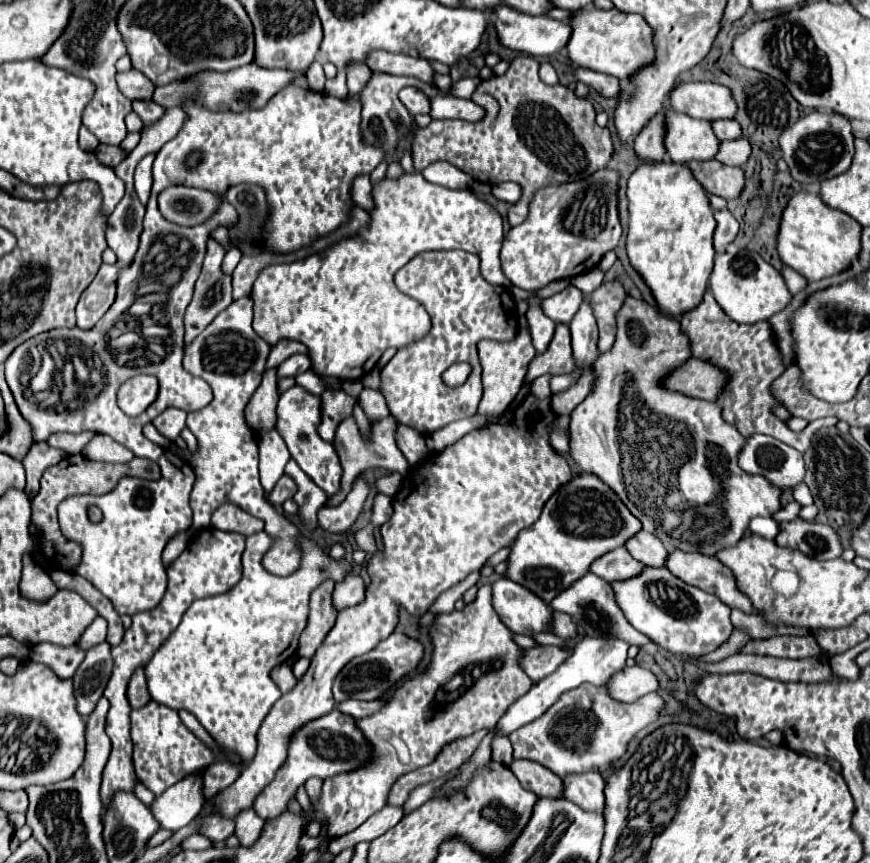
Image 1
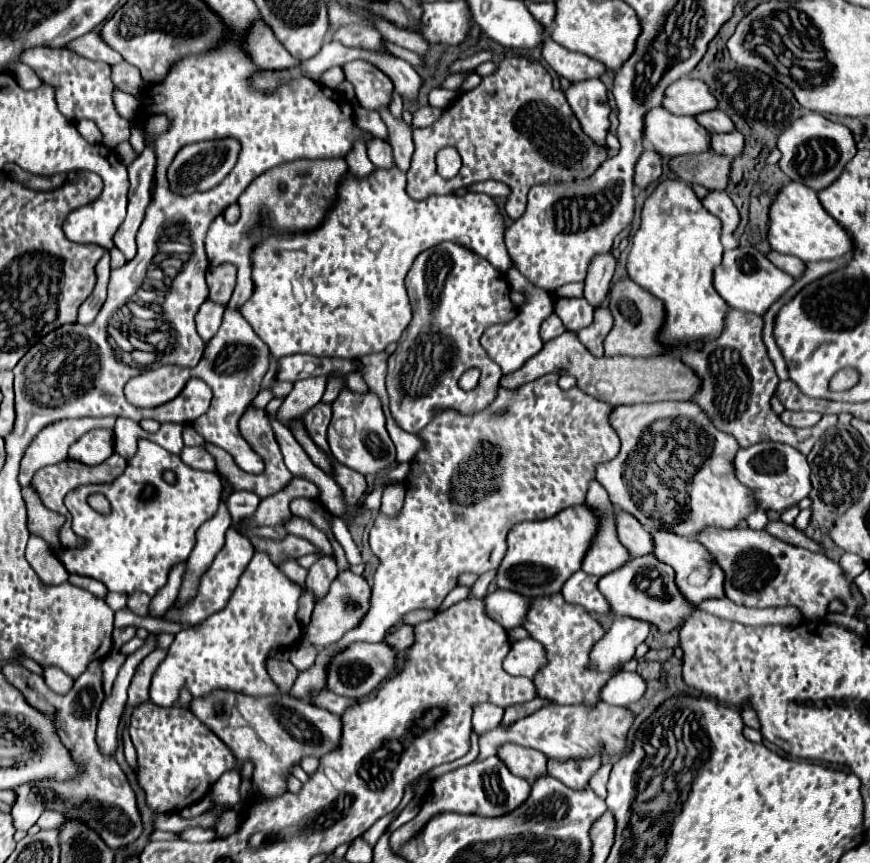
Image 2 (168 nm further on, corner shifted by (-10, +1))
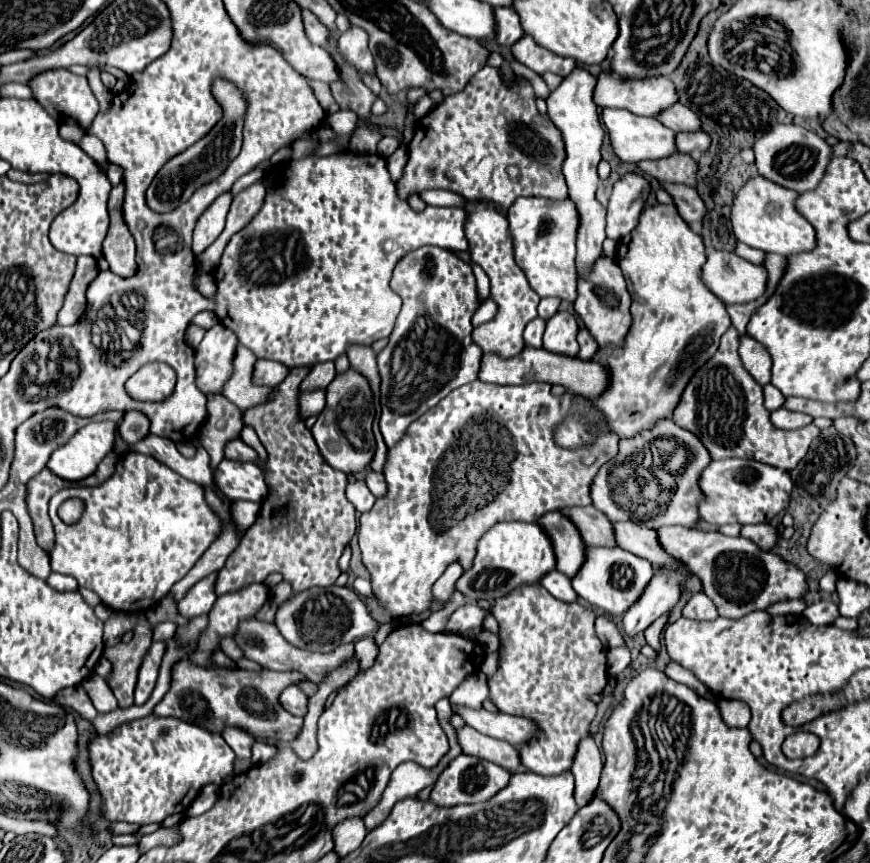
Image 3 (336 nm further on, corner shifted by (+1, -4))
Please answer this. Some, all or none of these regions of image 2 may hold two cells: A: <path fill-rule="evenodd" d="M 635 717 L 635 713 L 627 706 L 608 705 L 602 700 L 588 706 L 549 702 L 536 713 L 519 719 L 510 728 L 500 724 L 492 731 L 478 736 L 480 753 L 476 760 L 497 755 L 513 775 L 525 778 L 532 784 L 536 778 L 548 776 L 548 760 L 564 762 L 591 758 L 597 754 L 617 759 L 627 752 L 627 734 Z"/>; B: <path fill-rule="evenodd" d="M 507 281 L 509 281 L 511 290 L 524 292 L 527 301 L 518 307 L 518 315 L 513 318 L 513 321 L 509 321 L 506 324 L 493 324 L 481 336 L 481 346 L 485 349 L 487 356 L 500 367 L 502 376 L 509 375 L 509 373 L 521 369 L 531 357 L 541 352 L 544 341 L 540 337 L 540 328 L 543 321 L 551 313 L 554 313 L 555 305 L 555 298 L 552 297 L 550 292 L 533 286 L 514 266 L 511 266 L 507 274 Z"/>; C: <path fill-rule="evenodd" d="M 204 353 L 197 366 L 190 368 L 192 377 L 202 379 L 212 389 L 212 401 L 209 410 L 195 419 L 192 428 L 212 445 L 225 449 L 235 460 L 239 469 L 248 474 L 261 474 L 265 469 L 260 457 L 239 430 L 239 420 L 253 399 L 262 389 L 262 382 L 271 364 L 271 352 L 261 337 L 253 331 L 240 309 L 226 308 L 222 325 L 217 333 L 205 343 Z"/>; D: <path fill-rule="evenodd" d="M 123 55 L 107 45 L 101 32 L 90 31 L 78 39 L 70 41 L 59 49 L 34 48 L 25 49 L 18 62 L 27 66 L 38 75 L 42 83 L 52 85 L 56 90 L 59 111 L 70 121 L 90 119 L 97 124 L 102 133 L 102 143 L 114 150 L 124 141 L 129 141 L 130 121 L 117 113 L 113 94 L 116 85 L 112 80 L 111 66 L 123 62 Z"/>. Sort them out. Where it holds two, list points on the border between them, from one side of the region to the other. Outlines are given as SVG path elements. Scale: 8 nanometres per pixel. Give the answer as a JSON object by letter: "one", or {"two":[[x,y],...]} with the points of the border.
{"A":{"two":[[497,754],[497,750],[507,741],[536,749],[548,759]]},"B":"one","C":"one","D":{"two":[[66,47],[71,47],[82,56],[87,56],[97,61],[104,61],[112,65]]}}

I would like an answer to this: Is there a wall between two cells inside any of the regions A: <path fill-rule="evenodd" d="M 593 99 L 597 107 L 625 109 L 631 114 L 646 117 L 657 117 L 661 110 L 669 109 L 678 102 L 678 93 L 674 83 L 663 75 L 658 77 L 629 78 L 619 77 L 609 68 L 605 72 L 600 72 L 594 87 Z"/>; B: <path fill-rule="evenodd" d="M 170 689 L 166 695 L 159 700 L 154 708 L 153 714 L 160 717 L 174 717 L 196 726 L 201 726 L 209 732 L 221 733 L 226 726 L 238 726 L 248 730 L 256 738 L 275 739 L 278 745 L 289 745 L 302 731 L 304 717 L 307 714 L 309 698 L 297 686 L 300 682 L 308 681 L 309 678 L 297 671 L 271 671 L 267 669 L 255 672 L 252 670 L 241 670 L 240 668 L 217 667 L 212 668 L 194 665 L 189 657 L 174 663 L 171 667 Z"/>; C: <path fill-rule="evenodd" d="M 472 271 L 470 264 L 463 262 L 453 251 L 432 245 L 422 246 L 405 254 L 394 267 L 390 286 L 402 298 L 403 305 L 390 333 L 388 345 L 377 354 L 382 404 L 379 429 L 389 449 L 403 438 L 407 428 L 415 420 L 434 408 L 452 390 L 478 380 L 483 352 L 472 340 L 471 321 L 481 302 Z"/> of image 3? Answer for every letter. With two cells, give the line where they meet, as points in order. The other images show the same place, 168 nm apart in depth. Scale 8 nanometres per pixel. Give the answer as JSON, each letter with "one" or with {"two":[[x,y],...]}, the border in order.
{"A":"one","B":{"two":[[296,685],[286,687],[277,698],[279,703],[295,716]]},"C":"one"}

